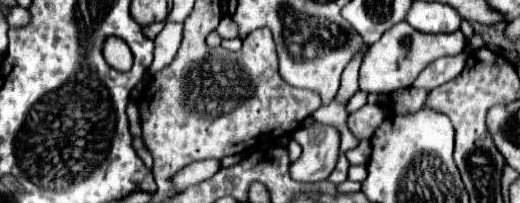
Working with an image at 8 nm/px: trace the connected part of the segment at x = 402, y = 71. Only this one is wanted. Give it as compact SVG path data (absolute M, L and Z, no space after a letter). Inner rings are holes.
M407 22L395 24L391 30L387 30L379 42L375 42L361 64L359 70L359 88L371 94L391 94L401 88L409 88L419 72L433 60L441 56L455 56L463 52L467 46L467 40L461 30L455 30L451 34L423 34L411 28Z

